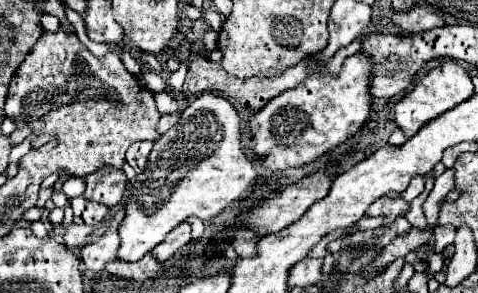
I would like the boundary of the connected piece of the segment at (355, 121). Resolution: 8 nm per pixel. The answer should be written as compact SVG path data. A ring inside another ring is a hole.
M356 53L344 61L338 77L323 71L314 72L300 87L270 99L270 103L250 119L250 147L262 159L264 167L272 171L300 167L354 137L372 113L372 65L368 53Z

